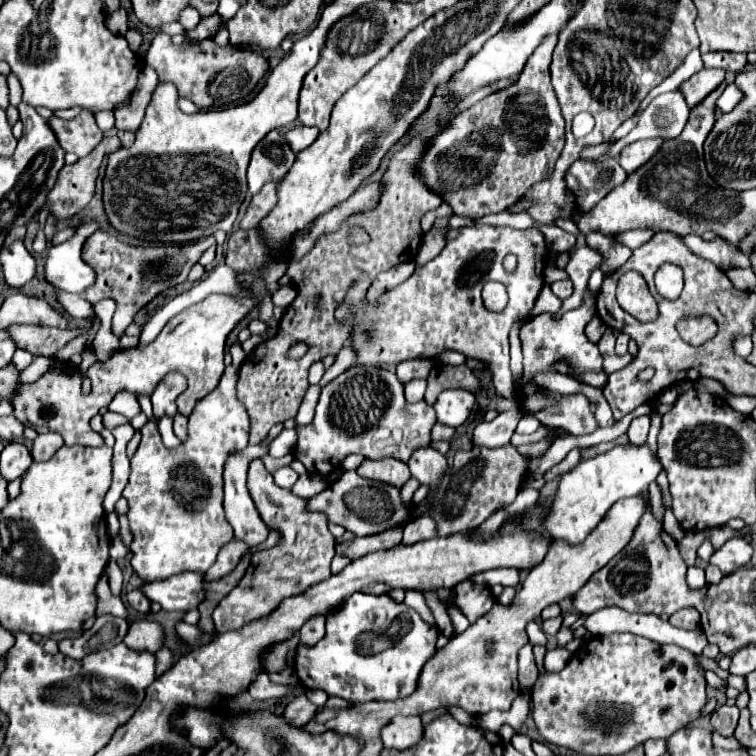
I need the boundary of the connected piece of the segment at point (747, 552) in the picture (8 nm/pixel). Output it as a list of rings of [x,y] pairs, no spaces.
[[[734,536],[712,554],[710,564],[718,566],[722,570],[722,574],[732,574],[738,568],[746,566],[750,562],[750,558],[752,558],[750,542],[746,542],[742,536]]]

